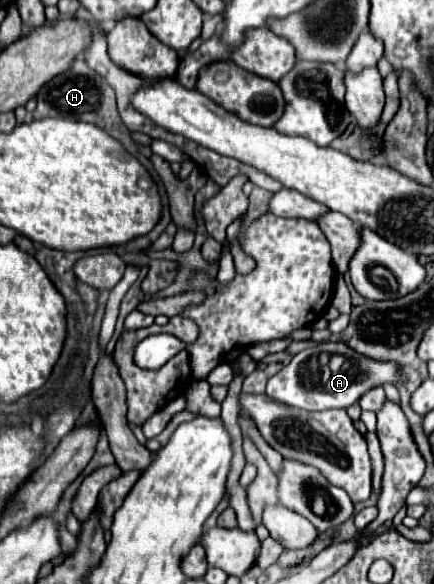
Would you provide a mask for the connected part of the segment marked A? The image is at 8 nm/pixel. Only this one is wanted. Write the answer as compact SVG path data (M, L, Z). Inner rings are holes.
M329 341L297 353L289 365L269 379L267 395L283 405L307 411L347 409L359 401L363 391L383 385L385 381L397 383L399 379L401 375L397 363L375 363L373 359L363 359L363 355L355 355L355 351L341 341Z

